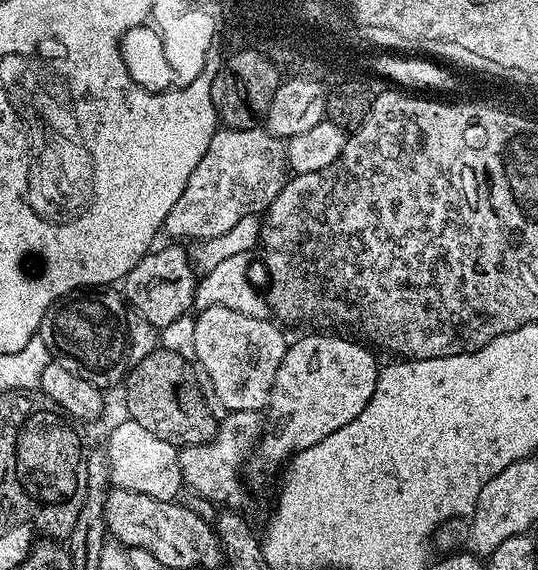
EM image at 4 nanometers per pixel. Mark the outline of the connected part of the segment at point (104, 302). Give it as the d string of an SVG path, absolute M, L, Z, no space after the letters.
M106 285L103 287L89 287L77 291L71 291L67 295L61 295L56 299L55 304L45 313L43 322L39 324L39 336L45 341L45 345L51 350L52 360L61 365L65 365L65 369L69 369L69 373L77 373L77 377L81 377L81 381L89 381L93 385L104 389L110 389L115 382L117 384L124 378L125 372L128 370L127 361L127 313L129 307L125 302L122 294L114 286Z

